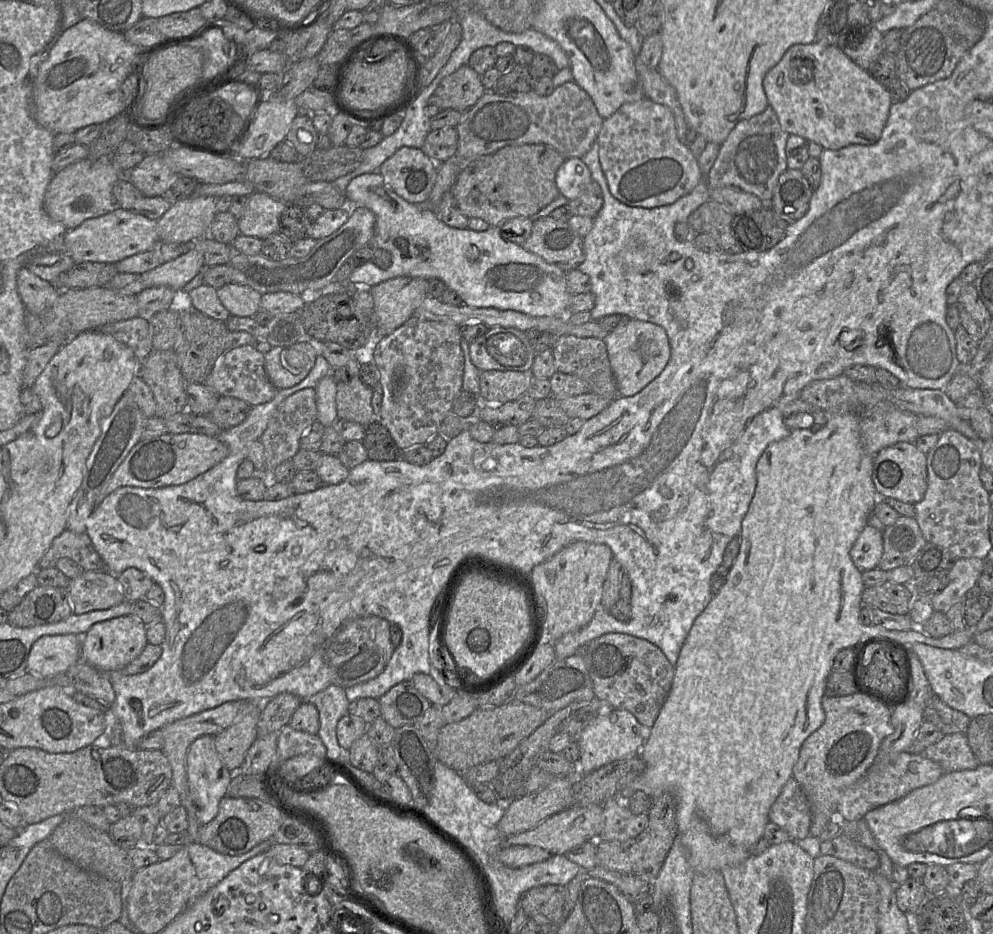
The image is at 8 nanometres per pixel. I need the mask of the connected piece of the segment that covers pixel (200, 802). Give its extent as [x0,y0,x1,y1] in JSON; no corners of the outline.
[186,736,231,825]

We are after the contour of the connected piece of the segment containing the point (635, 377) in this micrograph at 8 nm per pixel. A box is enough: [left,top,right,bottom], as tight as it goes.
[604,320,671,397]

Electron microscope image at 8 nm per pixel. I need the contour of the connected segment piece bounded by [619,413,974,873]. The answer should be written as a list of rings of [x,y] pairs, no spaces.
[[[827,413],[826,422],[820,427],[794,429],[779,441],[770,443],[761,454],[756,465],[757,485],[747,513],[742,520],[740,551],[729,570],[726,582],[702,613],[695,619],[682,646],[675,665],[675,674],[670,692],[662,705],[655,723],[646,730],[646,740],[640,751],[645,771],[630,782],[619,794],[629,798],[641,790],[651,798],[665,792],[672,792],[677,800],[677,835],[685,847],[689,863],[694,872],[721,871],[724,867],[737,866],[752,856],[752,848],[762,838],[769,821],[769,810],[781,793],[786,782],[792,777],[793,767],[799,758],[800,748],[807,737],[816,731],[825,720],[822,699],[833,662],[839,651],[870,638],[888,637],[906,645],[924,643],[930,646],[959,650],[974,639],[974,631],[966,628],[941,638],[933,638],[919,627],[907,631],[887,630],[880,625],[866,626],[860,621],[862,592],[865,585],[862,571],[853,563],[850,551],[867,525],[868,518],[879,494],[872,479],[873,456],[865,452],[860,433],[861,418],[853,413]]]

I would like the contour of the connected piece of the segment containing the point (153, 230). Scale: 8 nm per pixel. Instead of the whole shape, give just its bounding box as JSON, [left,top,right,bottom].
[64,207,158,263]

